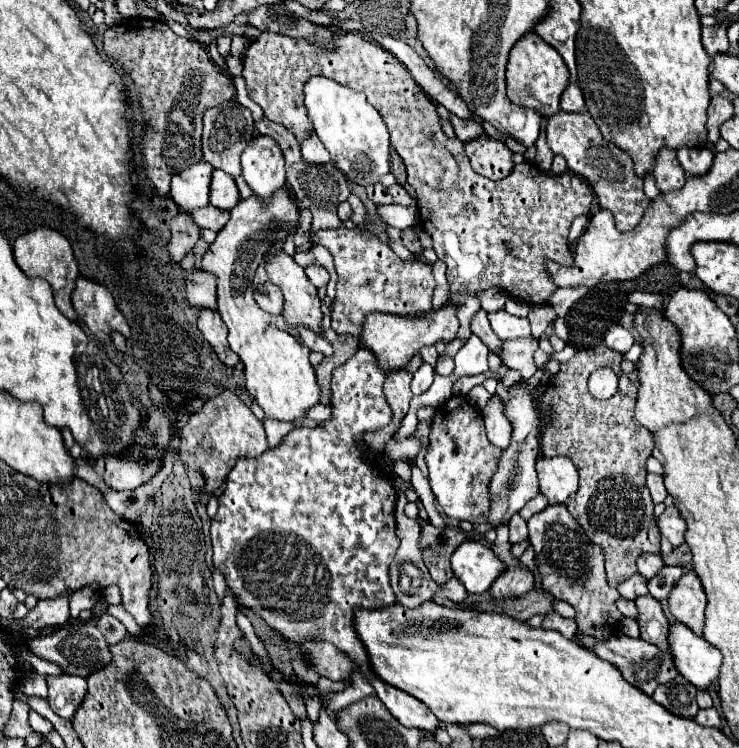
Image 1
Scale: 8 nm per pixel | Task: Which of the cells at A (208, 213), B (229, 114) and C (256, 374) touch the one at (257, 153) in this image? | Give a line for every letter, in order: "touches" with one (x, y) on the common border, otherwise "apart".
A: apart
B: touches (243, 151)
C: touches (272, 196)

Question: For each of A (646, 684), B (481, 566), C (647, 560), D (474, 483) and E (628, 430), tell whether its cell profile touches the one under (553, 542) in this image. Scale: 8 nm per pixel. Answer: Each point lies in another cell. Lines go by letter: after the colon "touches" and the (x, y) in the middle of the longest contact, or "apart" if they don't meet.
A: touches (595, 639)
B: apart
C: apart
D: apart
E: touches (594, 543)

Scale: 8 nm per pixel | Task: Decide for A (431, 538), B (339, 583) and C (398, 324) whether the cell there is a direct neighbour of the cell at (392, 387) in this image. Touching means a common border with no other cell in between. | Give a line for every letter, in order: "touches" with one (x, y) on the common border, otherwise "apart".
A: apart
B: touches (386, 399)
C: touches (396, 369)

